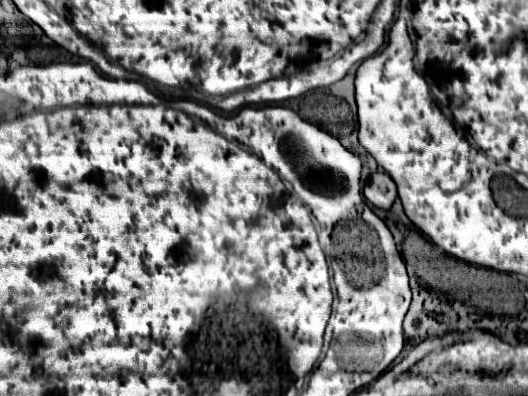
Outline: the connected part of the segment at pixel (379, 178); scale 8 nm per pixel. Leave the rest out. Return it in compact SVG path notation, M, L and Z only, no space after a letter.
M378 171L368 179L368 183L364 187L364 195L374 207L388 211L392 207L394 199L398 197L396 195L396 183L384 171Z

